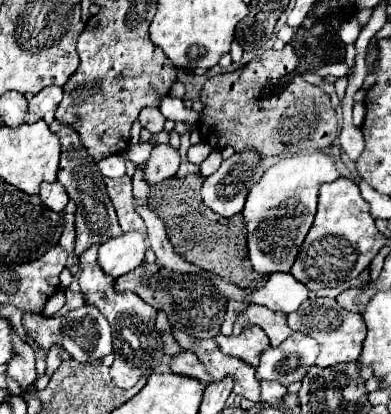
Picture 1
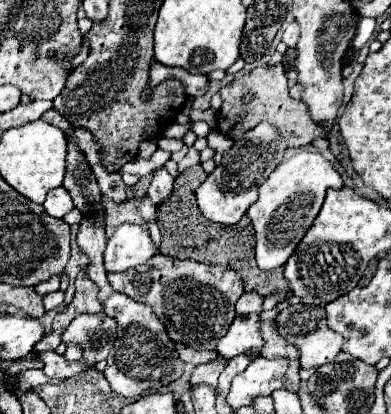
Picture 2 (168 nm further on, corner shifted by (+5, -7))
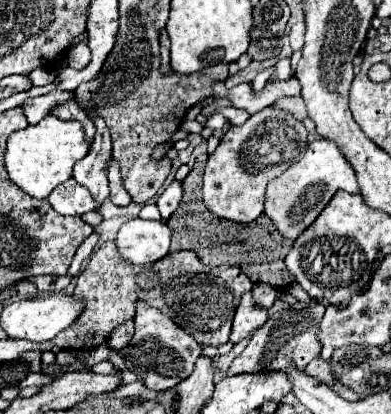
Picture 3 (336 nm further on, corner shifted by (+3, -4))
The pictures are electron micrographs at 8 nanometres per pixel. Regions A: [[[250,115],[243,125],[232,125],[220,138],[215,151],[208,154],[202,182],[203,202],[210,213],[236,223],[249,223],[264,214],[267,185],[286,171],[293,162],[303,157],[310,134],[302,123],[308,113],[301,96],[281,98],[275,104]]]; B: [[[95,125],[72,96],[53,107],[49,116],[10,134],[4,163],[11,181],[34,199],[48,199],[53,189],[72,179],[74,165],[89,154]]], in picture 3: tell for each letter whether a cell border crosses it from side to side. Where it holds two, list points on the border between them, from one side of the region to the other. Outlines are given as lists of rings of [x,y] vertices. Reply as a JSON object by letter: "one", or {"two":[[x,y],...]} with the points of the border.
{"A":{"two":[[274,104],[287,110],[301,122]]},"B":{"two":[[51,113],[60,118],[77,120],[83,129],[85,138],[90,143]]}}

